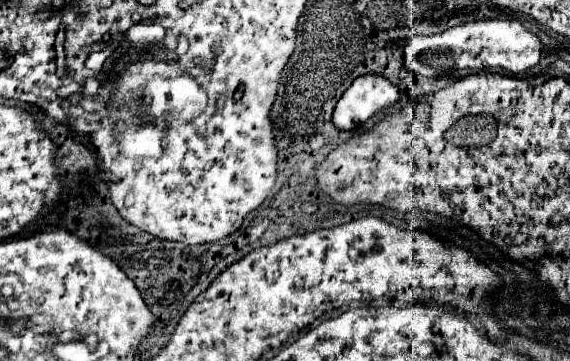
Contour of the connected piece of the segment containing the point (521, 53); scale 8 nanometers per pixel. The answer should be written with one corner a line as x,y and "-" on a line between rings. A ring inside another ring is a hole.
483,19
483,21
471,21
453,29
445,29
443,33
431,35
431,37
413,37
409,45
405,47
405,67
413,71
415,75
423,77
441,77
449,71
461,71
461,69
482,70
482,72
502,73
509,72
513,75
527,71
539,63
541,57
541,41
537,35
523,29
519,21
501,21
501,19

